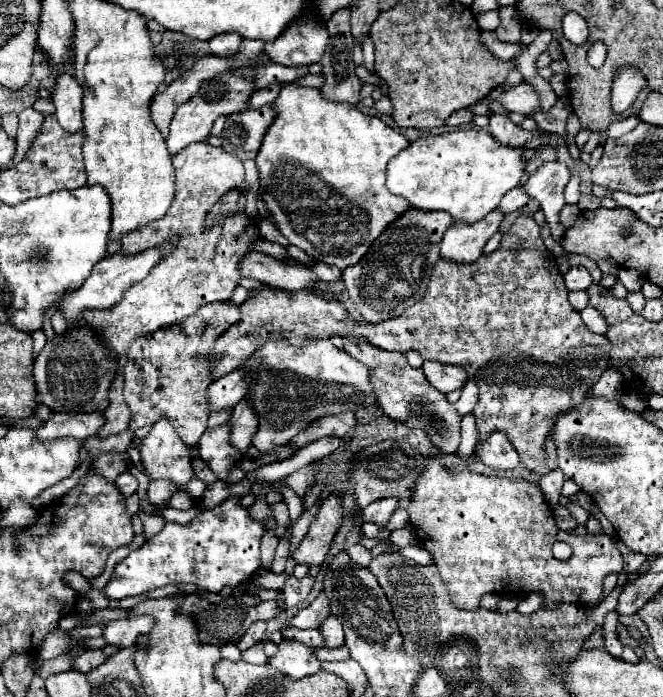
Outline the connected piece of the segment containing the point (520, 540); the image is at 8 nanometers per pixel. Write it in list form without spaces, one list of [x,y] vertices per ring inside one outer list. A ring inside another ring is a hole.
[[[426,459],[426,469],[416,481],[408,511],[418,543],[430,551],[434,565],[446,581],[450,599],[458,609],[476,609],[484,593],[540,593],[544,597],[542,607],[546,609],[554,609],[560,603],[596,607],[602,597],[602,579],[612,571],[622,571],[622,555],[616,547],[616,541],[606,533],[578,537],[558,529],[550,505],[544,501],[542,491],[534,483],[510,481],[504,477],[484,477],[468,471],[450,473],[444,465],[440,465],[440,461]],[[556,541],[564,541],[572,547],[574,553],[568,561],[554,559],[552,545]]]

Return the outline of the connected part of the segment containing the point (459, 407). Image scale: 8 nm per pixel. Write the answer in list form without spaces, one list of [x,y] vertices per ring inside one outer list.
[[[470,379],[470,383],[466,383],[464,389],[462,389],[462,397],[460,397],[460,401],[456,403],[456,411],[458,411],[462,417],[468,415],[468,413],[474,409],[476,399],[478,399],[478,387],[476,387],[476,382]]]

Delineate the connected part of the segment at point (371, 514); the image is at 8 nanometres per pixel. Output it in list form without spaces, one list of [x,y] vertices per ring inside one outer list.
[[[394,497],[378,499],[378,501],[370,503],[366,509],[362,509],[362,519],[366,523],[376,523],[376,525],[384,527],[396,509],[398,509],[398,499],[394,499]]]

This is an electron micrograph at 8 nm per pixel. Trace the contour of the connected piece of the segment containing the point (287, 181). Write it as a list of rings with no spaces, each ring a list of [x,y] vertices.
[[[286,83],[272,107],[278,115],[256,157],[270,219],[292,245],[306,251],[310,257],[344,271],[366,255],[370,243],[374,243],[394,219],[412,209],[406,199],[386,191],[386,165],[398,151],[404,151],[410,141],[378,117],[366,115],[348,103],[326,101],[318,89],[300,87],[296,83]]]

